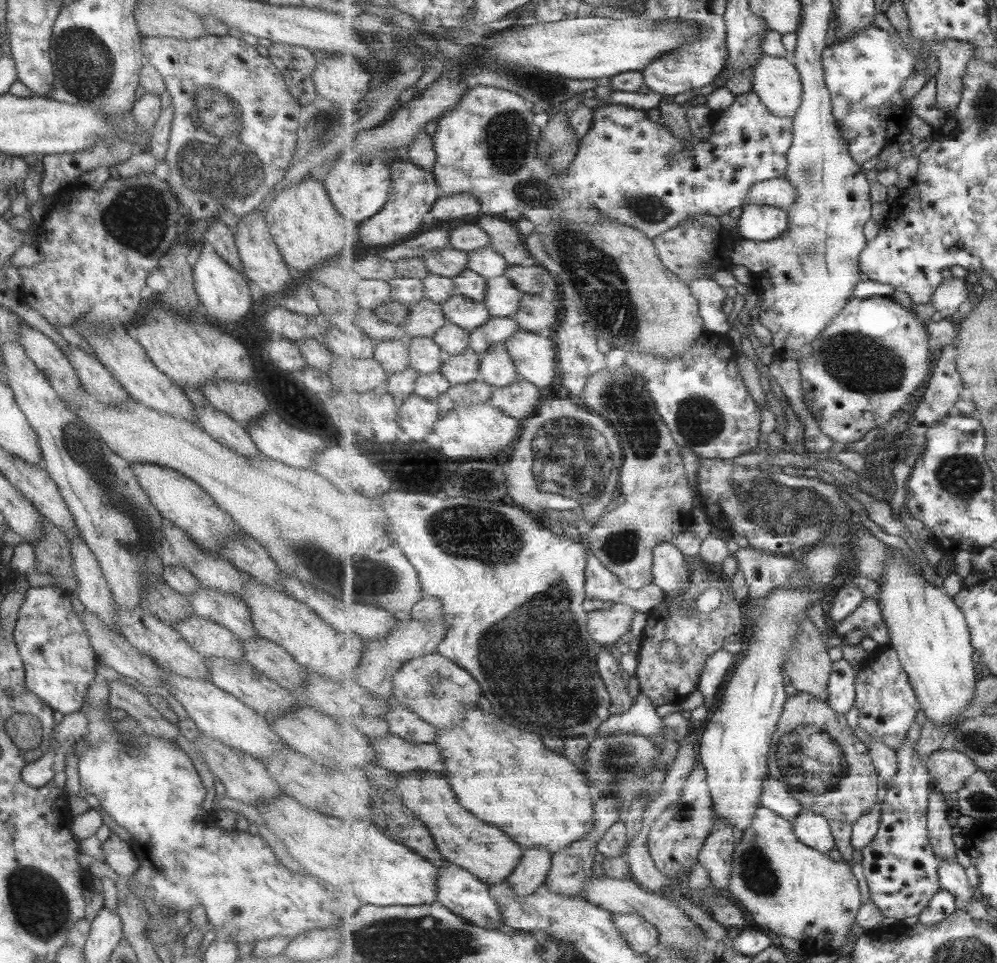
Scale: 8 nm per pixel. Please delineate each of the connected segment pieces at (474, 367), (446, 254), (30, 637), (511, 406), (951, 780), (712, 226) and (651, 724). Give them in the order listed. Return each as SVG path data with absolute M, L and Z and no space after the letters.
M470 347L460 356L450 357L441 371L453 386L468 384L482 379L482 357Z
M452 246L450 249L435 250L428 253L424 260L428 268L440 276L456 278L469 269L471 253L458 250Z
M54 584L45 587L30 587L25 592L24 602L19 608L13 637L23 660L27 689L48 706L64 715L82 710L87 688L98 677L96 674L98 655L92 648L90 635L83 620L70 603L69 594Z
M517 380L510 386L495 387L491 402L506 414L525 422L543 405L544 392L529 380Z
M957 749L934 753L927 767L932 774L934 789L944 795L960 793L970 778L981 770L971 756Z
M698 213L684 224L662 233L654 240L659 249L660 258L670 270L675 271L684 282L694 284L699 278L716 278L720 270L730 269L734 264L732 253L737 247L736 234L727 227L721 217Z
M640 693L635 705L621 715L612 715L601 727L599 735L614 734L618 731L638 732L640 735L656 736L665 730L664 718L658 715L653 700Z

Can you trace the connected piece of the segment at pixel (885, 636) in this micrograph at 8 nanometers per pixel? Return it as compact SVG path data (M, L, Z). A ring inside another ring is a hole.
M867 598L865 603L850 618L840 623L835 630L838 634L846 636L854 630L865 630L867 636L878 642L884 648L891 644L891 630L884 623L883 608L877 600Z

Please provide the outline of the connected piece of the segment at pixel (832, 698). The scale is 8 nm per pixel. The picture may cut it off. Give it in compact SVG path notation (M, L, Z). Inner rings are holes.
M848 659L835 662L828 701L835 707L836 712L847 715L857 706L857 678L857 670Z

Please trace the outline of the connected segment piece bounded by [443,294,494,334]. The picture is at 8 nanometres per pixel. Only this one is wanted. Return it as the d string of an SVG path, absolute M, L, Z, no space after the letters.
M462 294L454 296L443 307L451 323L467 329L471 334L494 318L488 306Z

